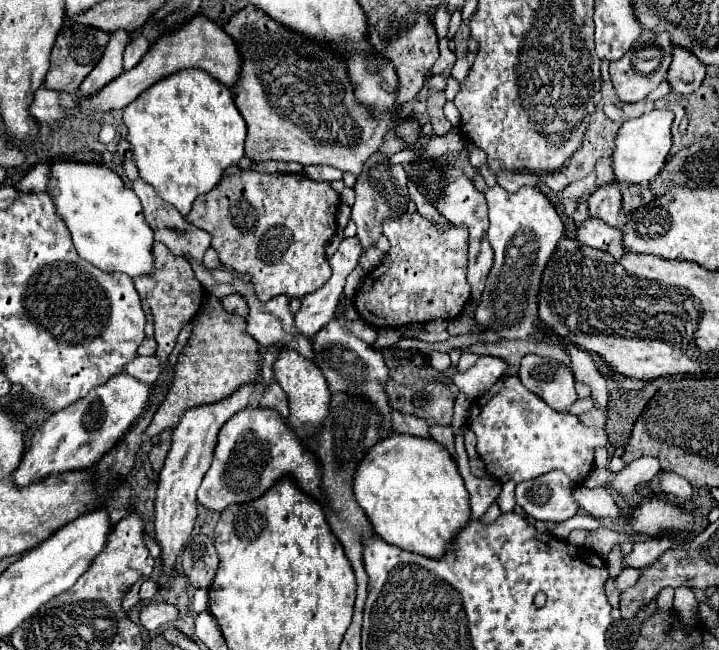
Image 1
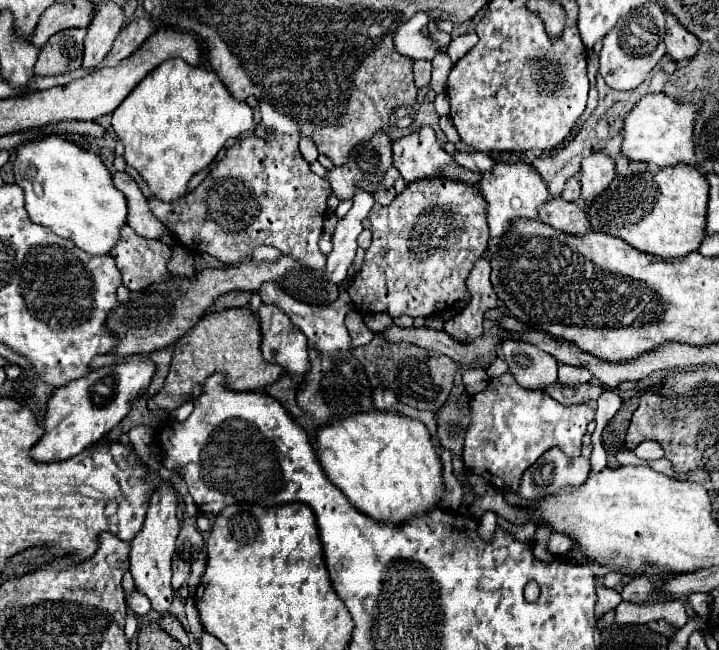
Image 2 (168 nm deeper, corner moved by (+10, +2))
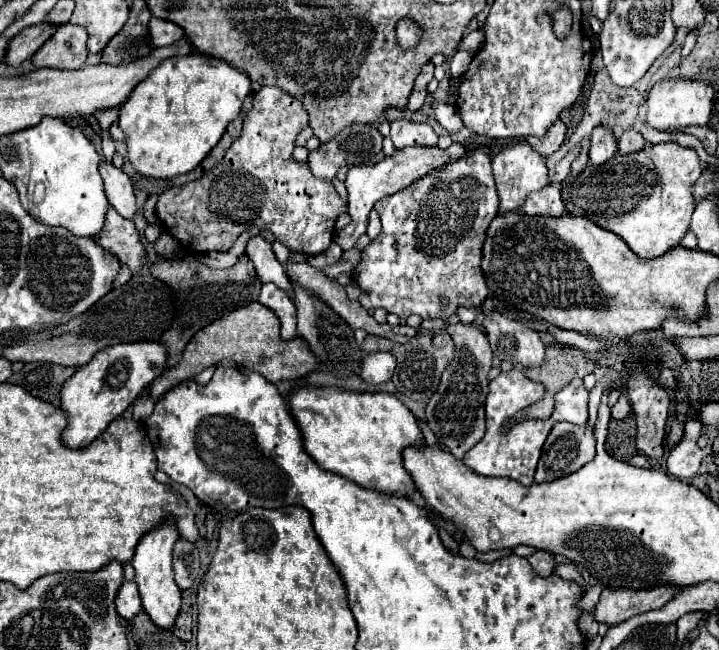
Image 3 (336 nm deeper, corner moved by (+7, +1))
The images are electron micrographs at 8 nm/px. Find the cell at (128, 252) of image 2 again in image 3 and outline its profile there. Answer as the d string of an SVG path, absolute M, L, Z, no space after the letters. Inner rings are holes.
M114 208L108 210L108 218L104 230L94 238L104 250L114 254L120 264L128 266L132 274L140 272L148 266L148 252L142 244L142 236L138 234L134 222L128 222Z

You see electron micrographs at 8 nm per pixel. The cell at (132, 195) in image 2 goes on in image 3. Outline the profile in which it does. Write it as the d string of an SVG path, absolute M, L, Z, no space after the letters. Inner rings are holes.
M108 160L100 162L100 176L104 180L104 188L110 204L116 208L118 214L132 220L136 214L136 196L130 178Z

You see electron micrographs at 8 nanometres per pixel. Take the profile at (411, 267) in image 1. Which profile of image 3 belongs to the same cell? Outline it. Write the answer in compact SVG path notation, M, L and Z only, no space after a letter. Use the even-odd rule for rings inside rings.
M472 150L468 158L434 170L394 196L378 200L374 208L380 212L382 232L362 250L362 260L354 268L354 280L362 292L358 302L366 310L384 308L400 320L406 320L412 314L420 318L450 318L458 306L482 306L488 296L488 286L480 268L482 246L490 222L498 216L498 198L488 150Z

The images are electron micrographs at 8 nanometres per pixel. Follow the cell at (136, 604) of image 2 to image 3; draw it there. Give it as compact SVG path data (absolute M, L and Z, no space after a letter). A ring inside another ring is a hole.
M124 582L116 598L116 610L126 620L134 620L136 614L142 610L142 600L140 600L136 582Z

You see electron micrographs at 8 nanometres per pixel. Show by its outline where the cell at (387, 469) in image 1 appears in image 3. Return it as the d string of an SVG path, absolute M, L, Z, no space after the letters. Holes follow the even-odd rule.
M300 388L290 394L288 406L302 430L306 452L320 468L388 496L406 498L416 492L412 476L402 464L402 452L408 446L422 448L426 442L416 416L392 394Z

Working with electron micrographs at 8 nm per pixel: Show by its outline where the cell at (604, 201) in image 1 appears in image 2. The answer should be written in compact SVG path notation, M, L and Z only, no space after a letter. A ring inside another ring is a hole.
M591 151L587 157L583 157L579 171L583 199L587 203L593 201L607 189L613 177L615 177L615 161L601 151Z

